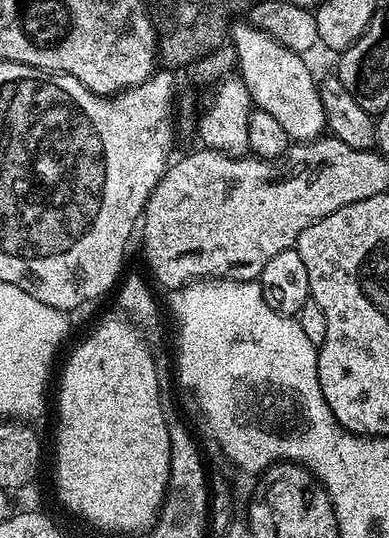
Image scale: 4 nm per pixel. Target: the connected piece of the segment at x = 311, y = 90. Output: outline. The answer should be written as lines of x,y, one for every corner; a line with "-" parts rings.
244,20
231,23
231,42
236,49
236,62
240,65
238,76
250,92
253,107
270,112
270,116
274,116
274,120
286,128
293,143
310,142
321,137
326,127
320,89
317,79
312,79
311,68
303,62
305,59

